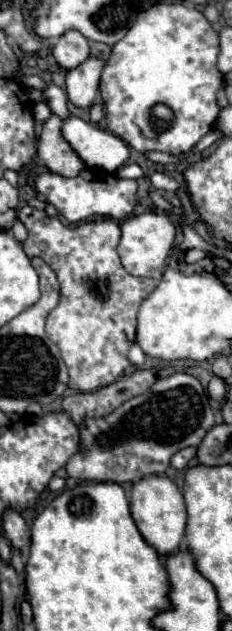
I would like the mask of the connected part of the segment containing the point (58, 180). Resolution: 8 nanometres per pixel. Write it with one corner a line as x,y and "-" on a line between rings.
83,169
77,177
61,177
57,173
41,173
35,177
35,187
39,193
47,197
51,205
69,221
69,223
81,223
87,217
101,215
111,219
125,219
133,213
133,207
137,203
137,183
133,179
119,179
111,173
103,173
103,169

